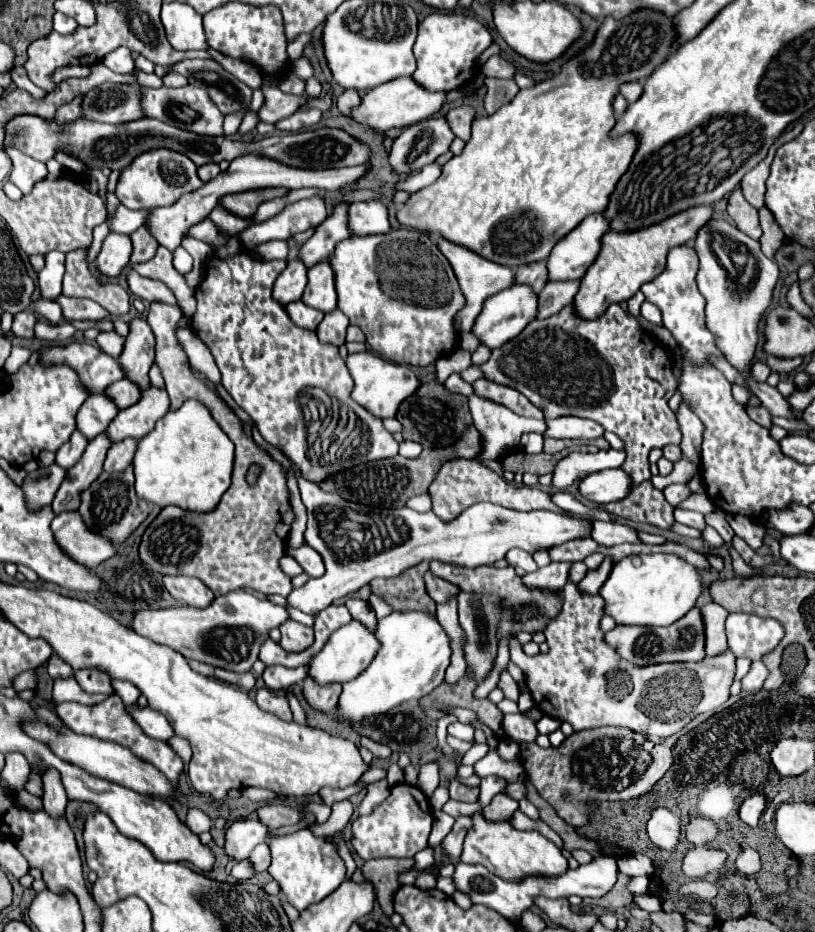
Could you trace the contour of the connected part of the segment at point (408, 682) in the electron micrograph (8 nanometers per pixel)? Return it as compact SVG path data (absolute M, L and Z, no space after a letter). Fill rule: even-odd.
M391 612L387 618L379 620L377 632L379 650L367 670L359 674L355 680L343 684L343 692L337 702L337 716L339 722L357 724L377 714L389 712L393 706L401 702L419 700L431 694L445 676L445 668L449 666L449 638L439 626L437 618L425 612Z

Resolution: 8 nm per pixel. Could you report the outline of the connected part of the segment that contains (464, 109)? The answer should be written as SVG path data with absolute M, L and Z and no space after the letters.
M461 104L461 106L453 106L449 112L447 112L447 122L453 130L453 134L457 138L461 138L463 142L469 140L469 134L471 134L471 124L475 120L475 108L473 106L467 106L467 104Z

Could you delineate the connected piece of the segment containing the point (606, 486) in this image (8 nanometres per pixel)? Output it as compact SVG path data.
M619 468L593 472L579 482L579 496L587 502L609 504L625 498L625 494L629 494L629 476Z

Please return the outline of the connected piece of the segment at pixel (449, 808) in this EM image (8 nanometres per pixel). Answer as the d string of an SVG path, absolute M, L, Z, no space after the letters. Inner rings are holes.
M449 800L449 802L443 806L443 812L445 812L445 814L449 814L449 816L453 816L453 818L473 814L473 812L471 812L471 804L457 802L457 800Z

